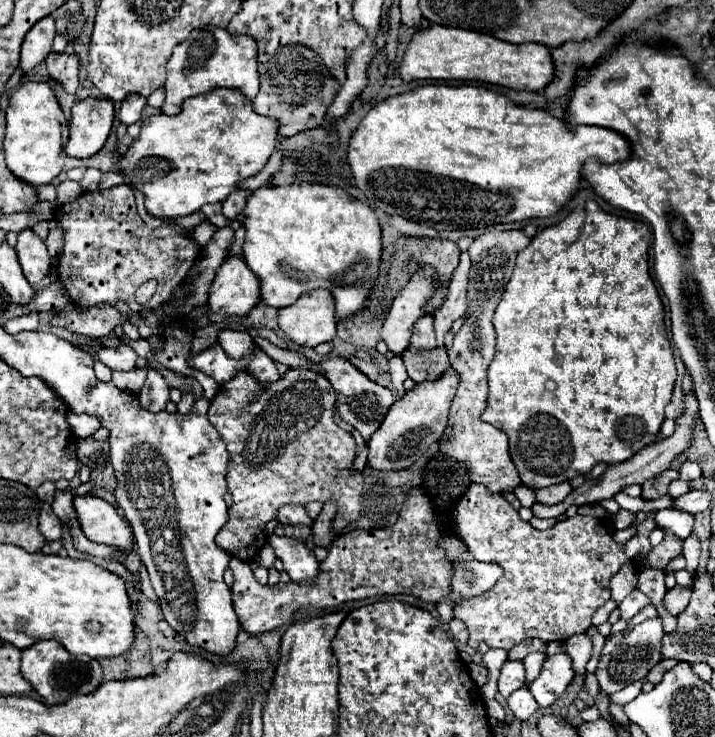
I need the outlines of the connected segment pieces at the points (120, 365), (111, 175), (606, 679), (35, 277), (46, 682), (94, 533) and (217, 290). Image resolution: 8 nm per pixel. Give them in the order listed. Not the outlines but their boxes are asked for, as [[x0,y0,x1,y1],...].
[[91,344,137,370],[99,172,125,190],[595,618,663,694],[15,228,51,286],[21,640,103,704],[73,494,135,550],[209,256,261,316]]

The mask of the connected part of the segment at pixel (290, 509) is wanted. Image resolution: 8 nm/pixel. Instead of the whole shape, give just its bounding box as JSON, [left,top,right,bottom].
[277,506,311,526]

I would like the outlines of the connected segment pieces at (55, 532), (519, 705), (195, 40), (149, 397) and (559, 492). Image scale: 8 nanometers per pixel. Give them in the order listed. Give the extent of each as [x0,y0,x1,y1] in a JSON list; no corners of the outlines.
[[39,504,63,542],[507,686,539,720],[163,26,259,116],[139,370,169,412],[535,482,571,506]]

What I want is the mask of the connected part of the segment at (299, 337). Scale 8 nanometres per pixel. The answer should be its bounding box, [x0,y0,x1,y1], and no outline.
[277,290,335,346]

